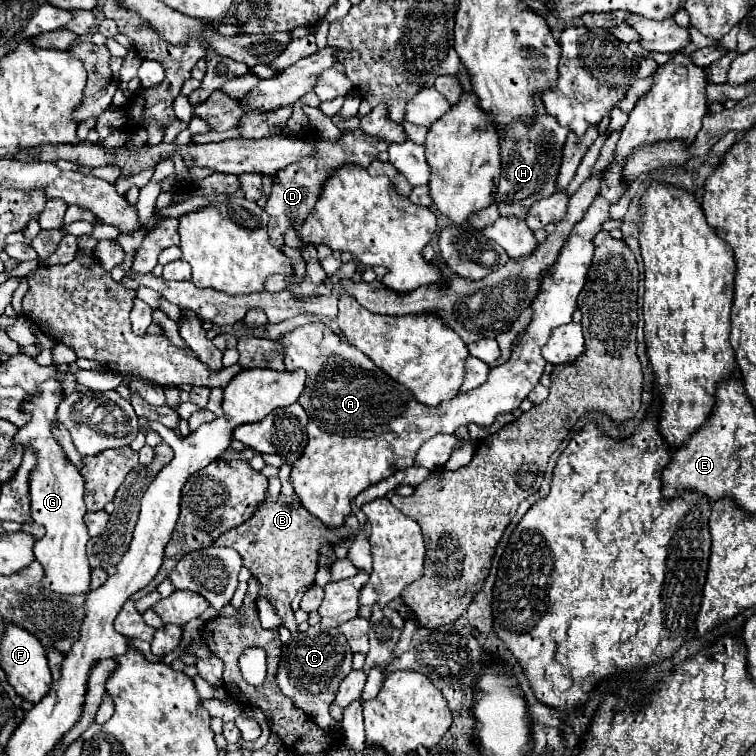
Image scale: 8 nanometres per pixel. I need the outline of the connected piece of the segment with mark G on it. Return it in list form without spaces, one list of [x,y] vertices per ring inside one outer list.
[[[55,378],[45,380],[37,386],[39,392],[25,400],[25,414],[29,414],[29,422],[19,428],[13,442],[23,446],[25,450],[33,450],[37,456],[37,466],[29,474],[29,492],[31,492],[31,518],[37,524],[45,526],[45,536],[37,540],[33,554],[45,568],[43,588],[53,592],[89,592],[89,562],[87,562],[87,526],[83,522],[85,504],[83,492],[85,482],[75,464],[65,456],[59,440],[53,436],[53,428],[57,426],[57,406],[61,404],[63,392],[61,384]]]

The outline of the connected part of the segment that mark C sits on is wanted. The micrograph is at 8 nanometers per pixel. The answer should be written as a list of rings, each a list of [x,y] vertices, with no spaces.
[[[319,624],[309,626],[307,632],[297,632],[289,638],[289,642],[281,650],[281,662],[277,670],[277,686],[279,690],[293,700],[297,708],[301,708],[313,722],[323,730],[337,730],[339,722],[329,716],[329,706],[337,694],[337,686],[351,672],[353,650],[347,644],[347,638],[339,632],[339,628],[321,630]]]

